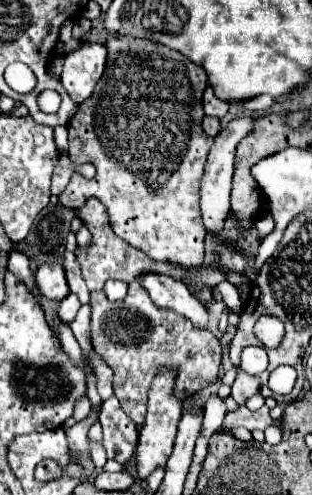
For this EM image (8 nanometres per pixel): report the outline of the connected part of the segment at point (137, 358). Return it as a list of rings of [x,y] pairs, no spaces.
[[[133,281],[129,285],[129,293],[123,301],[109,301],[103,291],[93,291],[91,293],[91,341],[93,341],[93,351],[113,369],[113,391],[115,397],[121,403],[121,409],[135,421],[135,425],[143,425],[145,413],[147,413],[147,389],[151,383],[151,377],[155,375],[155,369],[159,365],[171,365],[177,367],[177,383],[175,383],[175,393],[179,399],[189,399],[209,383],[215,383],[219,377],[221,369],[221,343],[215,339],[213,333],[207,329],[195,327],[191,321],[187,321],[183,315],[173,313],[169,309],[161,309],[153,305],[153,301],[147,297],[147,291],[139,285],[139,281]]]

